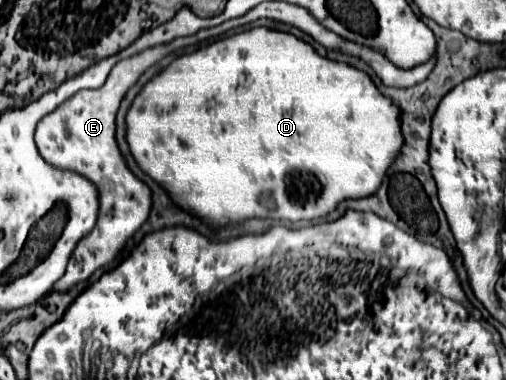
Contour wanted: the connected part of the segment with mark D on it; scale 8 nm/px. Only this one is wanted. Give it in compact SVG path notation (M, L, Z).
M258 26L212 42L210 46L196 52L182 54L174 58L164 70L160 70L152 80L148 80L126 112L126 142L138 168L160 188L164 188L176 206L180 206L190 216L198 216L210 230L220 230L228 224L238 224L250 218L274 218L288 222L314 220L330 214L342 200L358 200L374 194L404 146L400 114L402 112L392 102L392 98L386 98L366 72L320 56L308 42L296 38L294 34Z

